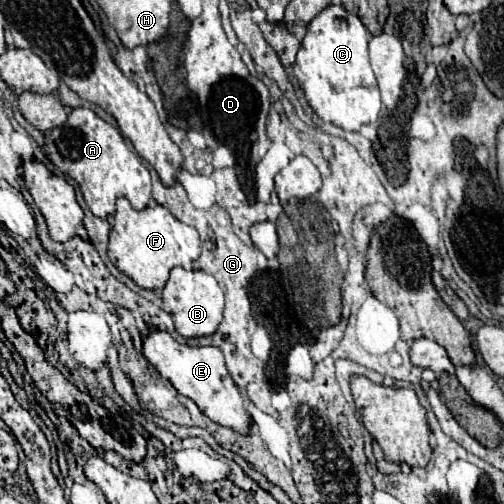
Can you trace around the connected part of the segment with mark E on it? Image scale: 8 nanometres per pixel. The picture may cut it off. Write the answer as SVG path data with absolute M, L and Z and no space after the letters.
M150 328L150 334L144 336L144 356L162 374L162 378L172 382L180 394L192 398L200 412L204 412L204 416L208 416L212 422L232 428L240 434L250 434L252 418L226 368L224 354L218 348L188 348L186 344L178 344L168 332Z

